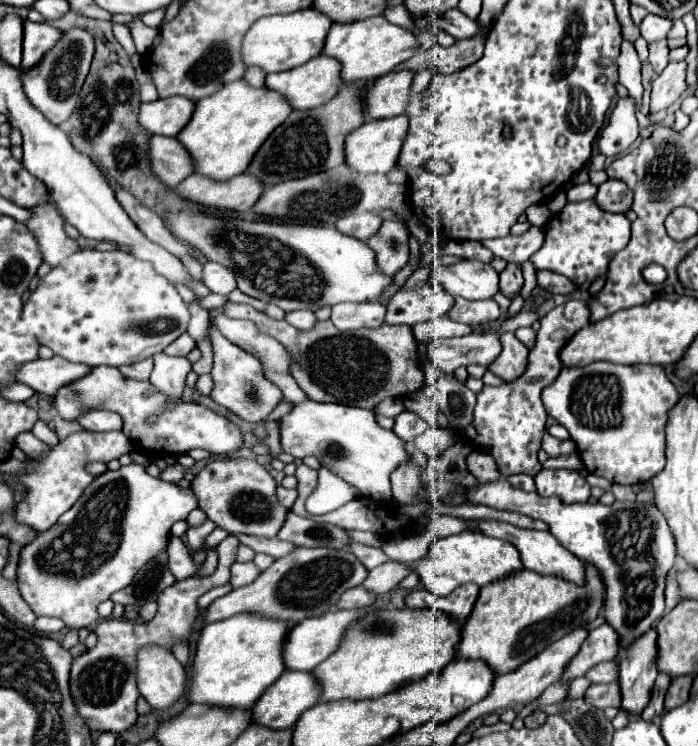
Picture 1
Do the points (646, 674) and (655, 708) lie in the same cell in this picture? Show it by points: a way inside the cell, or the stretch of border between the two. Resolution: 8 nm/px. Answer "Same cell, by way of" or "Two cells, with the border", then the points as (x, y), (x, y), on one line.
Two cells, with the border (641, 716), (642, 711), (650, 702), (652, 689), (659, 674)

